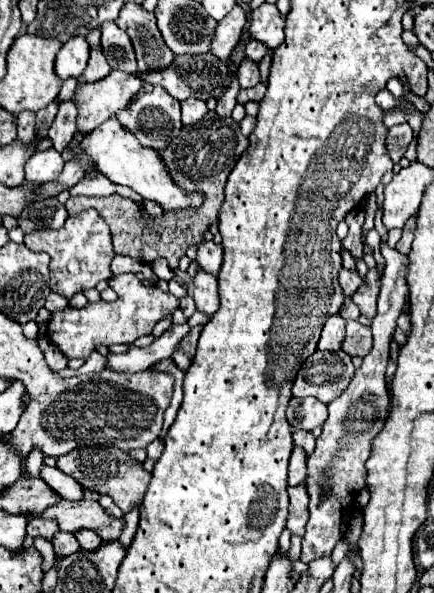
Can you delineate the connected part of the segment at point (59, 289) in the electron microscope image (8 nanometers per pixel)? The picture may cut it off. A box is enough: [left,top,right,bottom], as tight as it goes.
[25,210,115,298]

